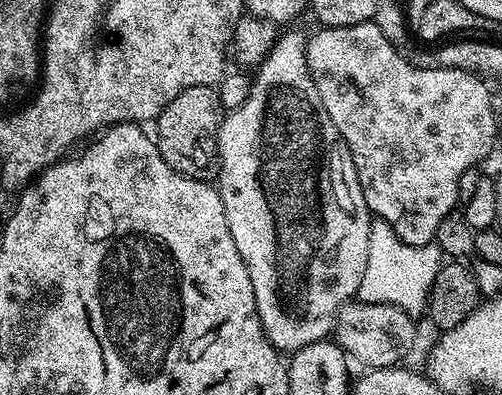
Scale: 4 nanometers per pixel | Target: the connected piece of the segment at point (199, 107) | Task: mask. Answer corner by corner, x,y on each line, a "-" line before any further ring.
201,85
180,91
180,95
176,95
156,118
156,140
164,163
180,175
213,182
218,175
218,136
223,116
222,100
215,86

